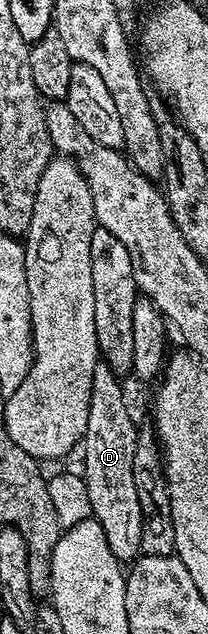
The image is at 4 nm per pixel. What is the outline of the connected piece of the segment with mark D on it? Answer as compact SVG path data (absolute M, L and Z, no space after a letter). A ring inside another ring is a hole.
M102 359L93 367L89 423L85 427L81 442L84 469L82 472L88 487L91 517L101 523L105 539L109 539L109 547L113 547L113 555L117 555L121 563L131 563L140 556L143 530L141 499L137 497L137 483L133 479L133 451L139 429L127 410L127 401L123 398L119 381L120 378Z

